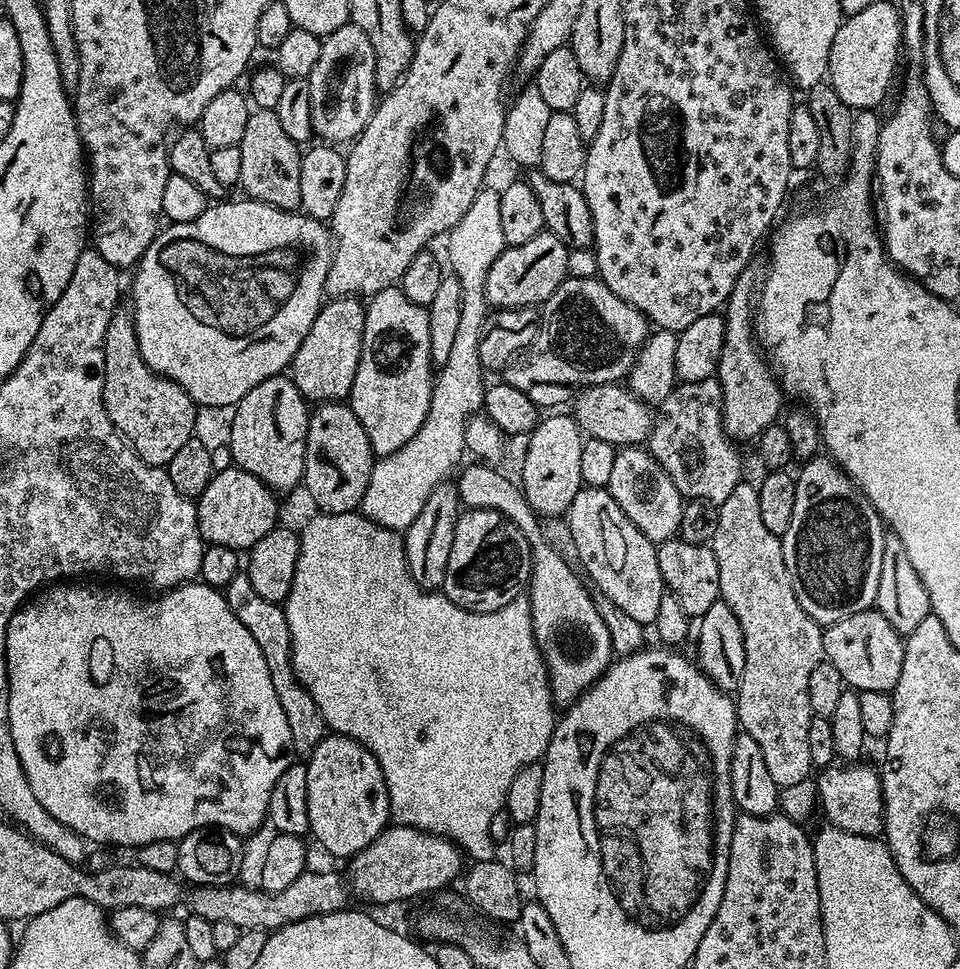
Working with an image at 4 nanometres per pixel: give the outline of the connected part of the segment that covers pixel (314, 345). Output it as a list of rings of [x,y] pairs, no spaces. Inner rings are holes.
[[[355,295],[329,299],[302,338],[290,365],[290,379],[305,401],[340,402],[351,393],[364,337],[365,305],[356,300]]]

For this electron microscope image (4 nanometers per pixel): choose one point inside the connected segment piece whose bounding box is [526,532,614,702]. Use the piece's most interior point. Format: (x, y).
(573, 638)

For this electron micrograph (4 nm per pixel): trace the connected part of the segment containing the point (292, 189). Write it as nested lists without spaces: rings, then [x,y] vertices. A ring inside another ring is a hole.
[[[256,108],[249,111],[246,130],[242,134],[239,150],[242,154],[242,174],[239,187],[244,188],[243,195],[287,212],[297,211],[302,198],[298,187],[298,177],[302,175],[302,166],[300,165],[302,148],[297,141],[290,138],[290,134],[286,134],[286,130],[282,130],[282,122],[275,110]]]

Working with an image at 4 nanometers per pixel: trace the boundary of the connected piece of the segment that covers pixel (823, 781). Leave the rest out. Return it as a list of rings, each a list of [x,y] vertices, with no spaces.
[[[844,764],[840,767],[829,766],[823,769],[816,778],[817,799],[821,813],[825,814],[825,820],[831,827],[845,830],[846,833],[858,834],[859,836],[876,836],[883,829],[884,792],[881,789],[879,771],[873,766],[863,764]]]

